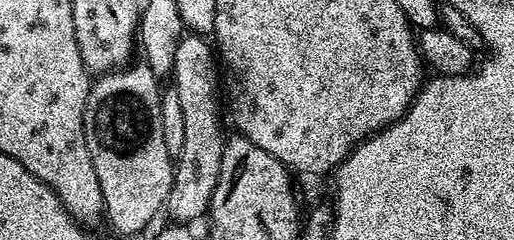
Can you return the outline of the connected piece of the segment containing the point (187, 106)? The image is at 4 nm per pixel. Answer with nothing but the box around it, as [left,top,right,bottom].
[164,34,226,223]

